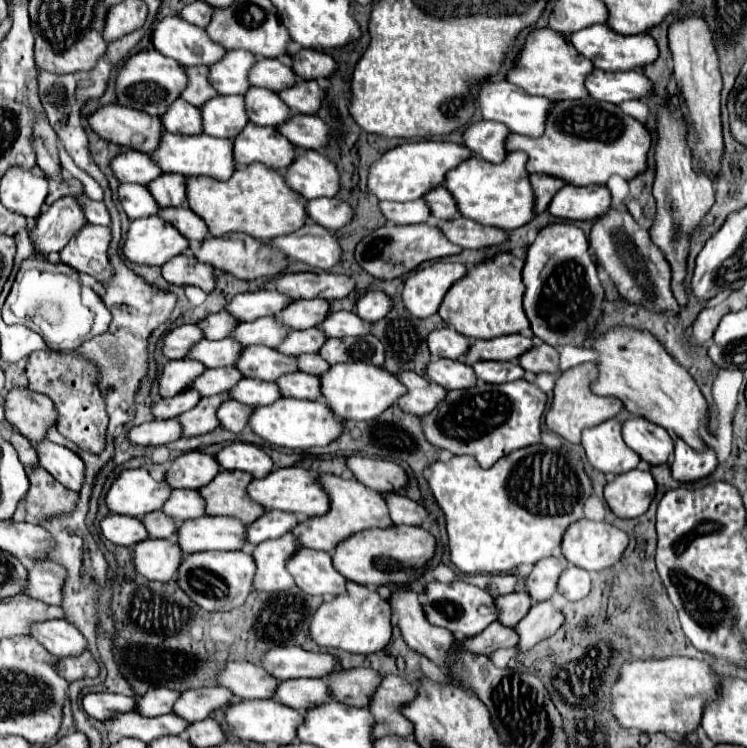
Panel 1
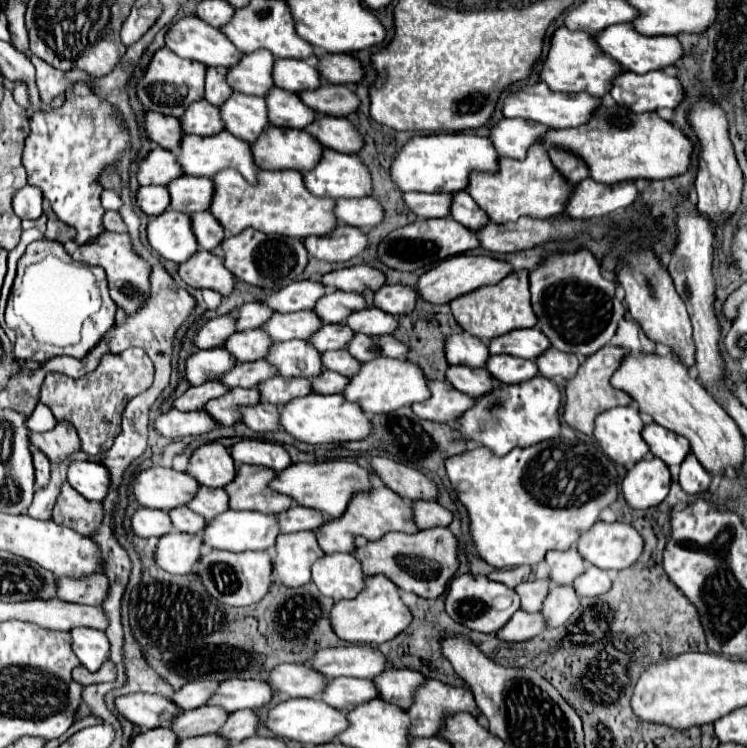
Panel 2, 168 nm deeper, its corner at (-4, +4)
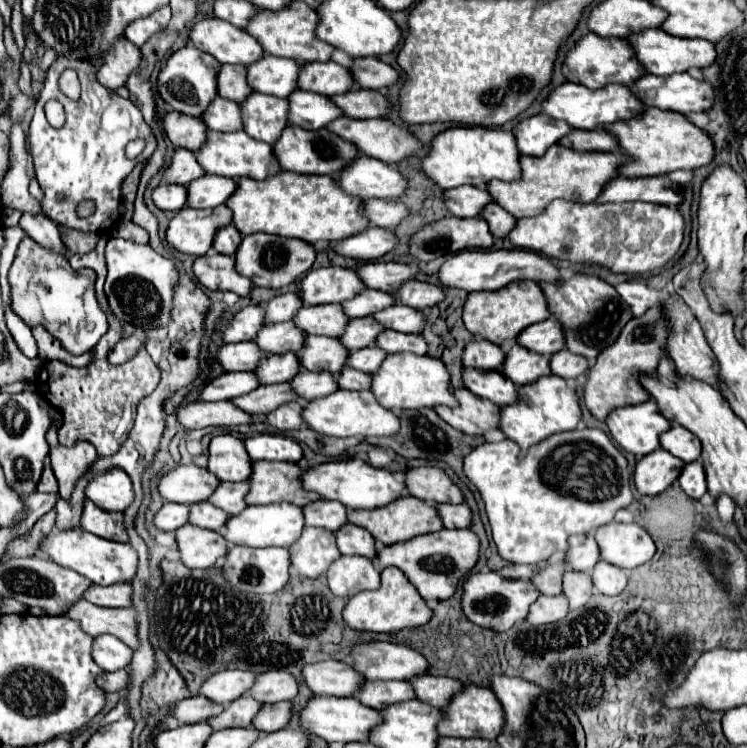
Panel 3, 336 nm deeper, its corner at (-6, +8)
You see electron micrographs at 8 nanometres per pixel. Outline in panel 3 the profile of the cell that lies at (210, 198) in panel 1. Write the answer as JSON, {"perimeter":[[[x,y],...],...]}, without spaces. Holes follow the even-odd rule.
{"perimeter":[[[280,172],[264,182],[240,178],[234,194],[226,200],[232,212],[232,224],[242,236],[254,232],[278,234],[286,238],[300,238],[310,244],[338,242],[368,228],[368,220],[360,212],[362,198],[344,194],[330,176]]]}

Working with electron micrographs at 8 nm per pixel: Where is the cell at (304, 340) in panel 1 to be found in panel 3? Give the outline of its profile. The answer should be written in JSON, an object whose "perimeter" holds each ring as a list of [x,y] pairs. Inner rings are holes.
{"perimeter":[[[366,316],[366,318],[354,318],[346,324],[346,330],[344,334],[340,336],[340,342],[342,346],[346,346],[348,350],[360,350],[360,348],[366,348],[366,346],[372,346],[376,336],[382,332],[384,328],[372,318],[372,316]]]}

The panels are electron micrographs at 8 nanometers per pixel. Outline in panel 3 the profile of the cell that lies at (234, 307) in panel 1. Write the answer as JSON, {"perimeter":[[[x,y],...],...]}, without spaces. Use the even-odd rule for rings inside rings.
{"perimeter":[[[328,266],[310,270],[302,282],[298,296],[304,304],[328,304],[328,302],[344,302],[344,298],[352,298],[364,288],[364,282],[356,278],[354,270]]]}

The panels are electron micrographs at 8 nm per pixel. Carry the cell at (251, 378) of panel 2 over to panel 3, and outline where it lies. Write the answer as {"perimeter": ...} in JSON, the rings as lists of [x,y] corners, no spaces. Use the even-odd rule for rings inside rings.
{"perimeter":[[[294,352],[286,354],[274,354],[260,360],[260,366],[254,370],[260,384],[278,384],[288,382],[300,372],[300,364]]]}

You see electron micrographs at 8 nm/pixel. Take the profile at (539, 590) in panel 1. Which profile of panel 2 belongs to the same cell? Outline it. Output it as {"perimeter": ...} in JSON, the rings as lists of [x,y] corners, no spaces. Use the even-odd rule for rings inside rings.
{"perimeter":[[[576,548],[552,550],[546,554],[546,562],[550,566],[550,578],[554,584],[572,584],[586,570],[586,560]]]}

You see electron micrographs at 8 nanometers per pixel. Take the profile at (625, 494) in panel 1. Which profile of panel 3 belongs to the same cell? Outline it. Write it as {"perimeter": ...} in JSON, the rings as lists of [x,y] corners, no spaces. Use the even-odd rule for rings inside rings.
{"perimeter":[[[662,448],[654,450],[652,454],[646,454],[634,470],[636,490],[644,496],[662,494],[680,476],[682,466],[682,460],[678,460]]]}

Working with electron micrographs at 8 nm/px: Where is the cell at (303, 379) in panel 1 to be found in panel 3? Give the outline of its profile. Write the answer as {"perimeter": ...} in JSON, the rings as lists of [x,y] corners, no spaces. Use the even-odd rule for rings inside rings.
{"perimeter":[[[344,366],[340,370],[340,374],[336,374],[336,382],[344,390],[368,390],[370,388],[370,380],[372,380],[370,374],[358,372],[358,370],[348,368],[348,366]]]}

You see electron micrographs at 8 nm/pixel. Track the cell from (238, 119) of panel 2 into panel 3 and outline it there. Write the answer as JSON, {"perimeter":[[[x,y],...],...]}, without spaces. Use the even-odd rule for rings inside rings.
{"perimeter":[[[252,92],[240,104],[240,112],[242,112],[244,132],[260,142],[274,144],[282,128],[288,124],[288,118],[286,118],[288,100],[286,98]]]}

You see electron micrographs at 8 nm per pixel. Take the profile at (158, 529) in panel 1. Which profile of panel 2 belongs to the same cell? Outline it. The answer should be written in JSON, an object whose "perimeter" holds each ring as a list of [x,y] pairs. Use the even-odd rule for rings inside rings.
{"perimeter":[[[178,506],[174,510],[170,510],[170,518],[172,518],[172,526],[178,532],[190,532],[190,534],[202,534],[206,528],[206,520],[192,512],[188,506]]]}

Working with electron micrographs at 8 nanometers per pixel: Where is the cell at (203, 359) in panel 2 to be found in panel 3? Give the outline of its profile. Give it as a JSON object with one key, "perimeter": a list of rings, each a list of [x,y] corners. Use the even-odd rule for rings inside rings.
{"perimeter":[[[238,342],[238,344],[222,344],[214,356],[214,360],[226,372],[248,372],[256,370],[258,362],[264,354],[256,348],[254,342]]]}

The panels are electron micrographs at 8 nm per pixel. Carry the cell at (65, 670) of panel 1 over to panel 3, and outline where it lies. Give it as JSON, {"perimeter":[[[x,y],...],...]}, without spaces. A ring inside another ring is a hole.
{"perimeter":[[[116,670],[116,672],[104,672],[96,678],[96,684],[102,686],[106,692],[120,692],[128,684],[128,672],[126,670]]]}

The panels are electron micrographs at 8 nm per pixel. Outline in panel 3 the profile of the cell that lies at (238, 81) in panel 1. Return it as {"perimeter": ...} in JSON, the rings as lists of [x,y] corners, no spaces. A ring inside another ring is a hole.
{"perimeter":[[[262,56],[246,68],[246,80],[248,86],[256,92],[286,98],[292,90],[296,90],[296,76],[300,66],[302,64],[296,60]]]}

